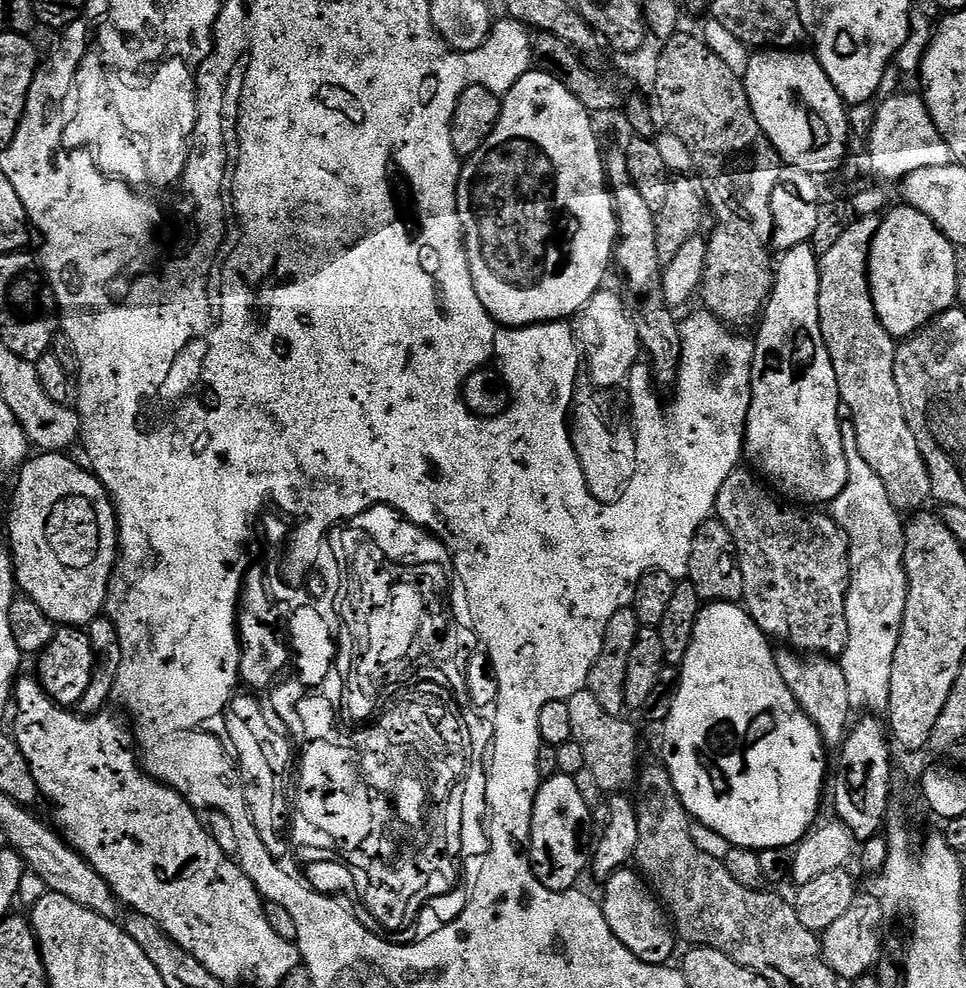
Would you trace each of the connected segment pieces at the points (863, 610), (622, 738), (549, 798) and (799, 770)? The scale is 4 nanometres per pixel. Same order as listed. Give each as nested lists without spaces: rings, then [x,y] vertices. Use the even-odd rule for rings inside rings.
[[[851,422],[841,423],[842,446],[848,459],[848,481],[830,505],[830,515],[848,536],[848,557],[852,563],[852,582],[848,587],[846,620],[848,646],[839,657],[846,674],[853,709],[864,714],[887,713],[890,702],[890,674],[894,670],[894,650],[906,614],[908,579],[904,569],[905,521],[890,502],[882,478],[870,470],[870,462],[858,450],[858,434]]]
[[[582,691],[574,694],[567,700],[570,706],[570,728],[574,737],[574,741],[582,746],[585,754],[585,766],[587,775],[592,775],[596,779],[596,784],[600,788],[605,788],[608,794],[620,794],[628,788],[636,780],[636,771],[640,768],[640,736],[636,733],[634,725],[628,721],[628,718],[611,716],[606,714],[606,710],[602,710],[602,706],[598,706],[598,698],[594,698],[594,694],[590,691]]]
[[[553,775],[549,780],[547,777],[536,791],[528,858],[542,886],[546,886],[551,892],[570,892],[579,885],[576,883],[579,882],[580,875],[589,871],[594,821],[590,800],[584,797],[583,790],[576,785],[577,777]]]
[[[708,602],[700,609],[700,617],[694,626],[694,642],[690,642],[690,650],[683,664],[678,668],[678,687],[674,706],[670,710],[666,723],[663,725],[664,736],[668,741],[664,744],[664,764],[666,774],[672,780],[674,790],[695,823],[704,824],[710,830],[717,831],[722,838],[729,841],[733,848],[787,848],[800,844],[808,836],[810,829],[817,823],[816,811],[820,808],[820,799],[824,796],[824,779],[828,776],[828,756],[824,739],[820,736],[818,726],[800,708],[800,704],[790,694],[790,686],[782,682],[782,674],[778,670],[777,653],[772,653],[773,645],[769,637],[759,628],[752,617],[739,603]]]

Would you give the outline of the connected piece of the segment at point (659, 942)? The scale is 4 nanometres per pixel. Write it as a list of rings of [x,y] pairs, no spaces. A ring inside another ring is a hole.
[[[620,869],[605,881],[606,890],[604,900],[602,899],[604,917],[616,940],[622,942],[640,961],[648,965],[667,965],[676,944],[678,945],[674,926],[648,882],[637,871],[632,870]]]

